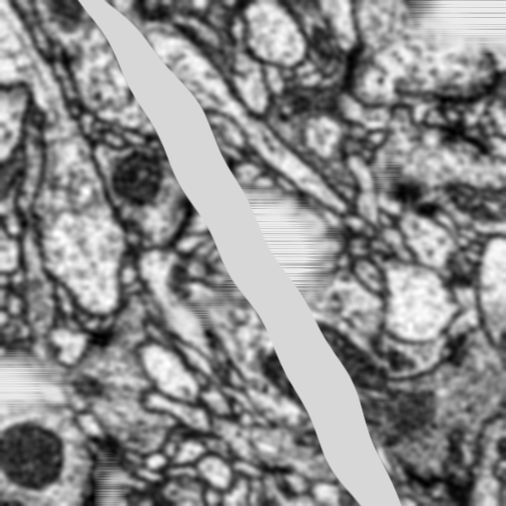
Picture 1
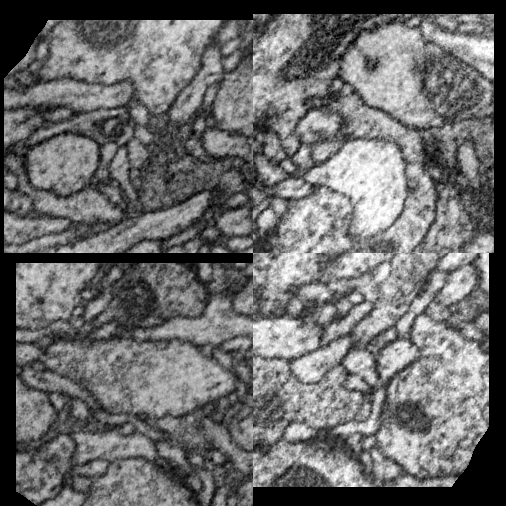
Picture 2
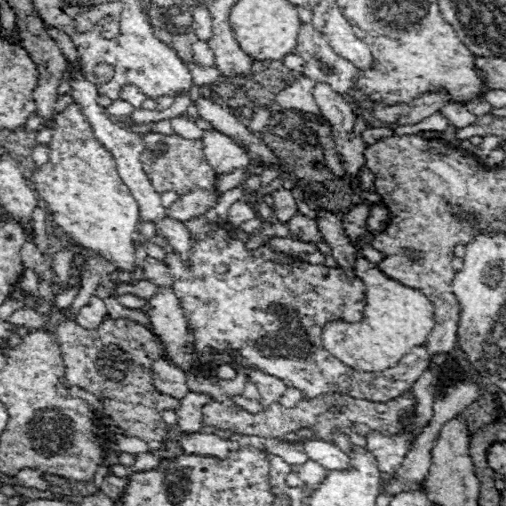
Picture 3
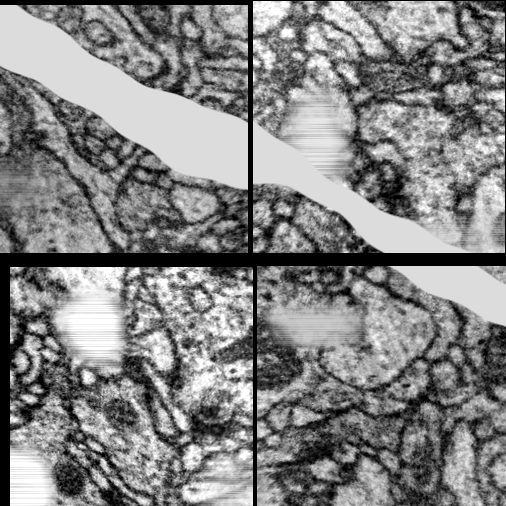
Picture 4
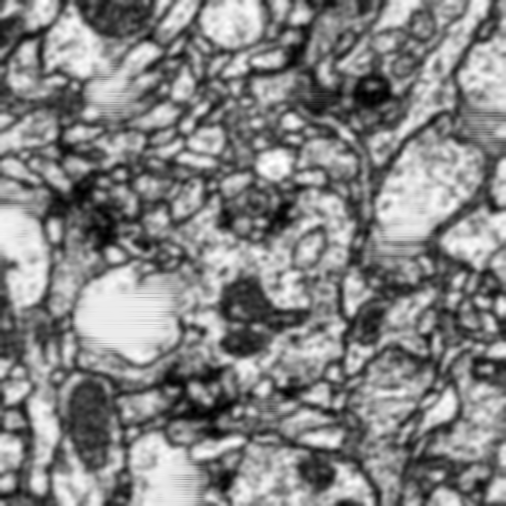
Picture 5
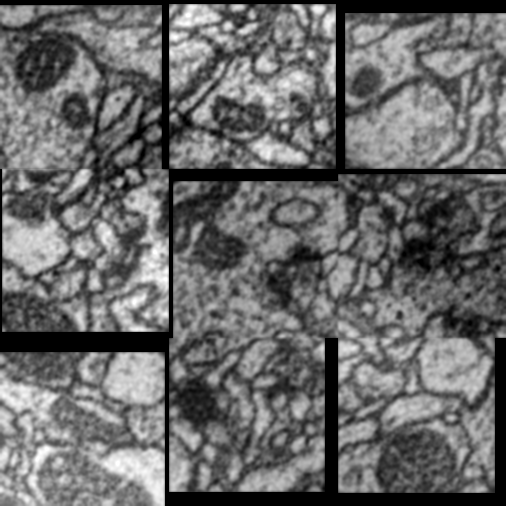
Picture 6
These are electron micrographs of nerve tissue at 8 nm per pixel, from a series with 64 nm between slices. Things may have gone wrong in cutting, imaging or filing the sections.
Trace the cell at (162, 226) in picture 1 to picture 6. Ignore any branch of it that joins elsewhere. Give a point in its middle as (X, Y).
(372, 242)

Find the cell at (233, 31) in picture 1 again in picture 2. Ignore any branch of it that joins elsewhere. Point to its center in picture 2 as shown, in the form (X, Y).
(88, 206)

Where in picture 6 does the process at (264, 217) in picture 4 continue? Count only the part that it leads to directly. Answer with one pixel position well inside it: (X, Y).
(321, 307)

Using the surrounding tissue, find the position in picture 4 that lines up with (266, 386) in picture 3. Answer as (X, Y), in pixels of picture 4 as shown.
(272, 416)

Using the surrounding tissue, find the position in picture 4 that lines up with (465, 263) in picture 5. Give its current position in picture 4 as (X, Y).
(37, 325)

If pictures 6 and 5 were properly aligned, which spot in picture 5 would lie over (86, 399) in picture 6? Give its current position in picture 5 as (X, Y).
(63, 343)

